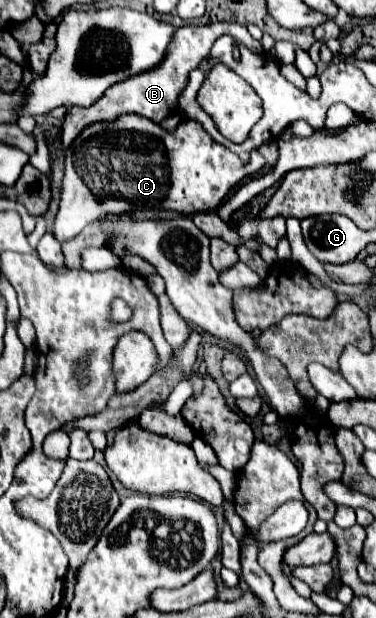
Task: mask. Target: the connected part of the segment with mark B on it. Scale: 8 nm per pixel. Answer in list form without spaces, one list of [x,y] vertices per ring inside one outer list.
[[[215,22],[215,24],[207,24],[207,26],[181,26],[181,28],[177,28],[175,38],[167,50],[167,56],[165,56],[163,64],[159,64],[159,68],[111,86],[99,100],[95,100],[95,104],[87,106],[87,108],[71,106],[63,120],[61,142],[71,144],[75,140],[75,136],[79,136],[79,132],[85,128],[85,124],[91,124],[95,120],[115,120],[115,116],[119,116],[119,112],[137,112],[137,114],[153,120],[155,124],[159,124],[165,116],[175,114],[177,112],[177,96],[179,96],[183,84],[187,82],[187,72],[191,72],[191,68],[199,66],[199,62],[211,50],[213,42],[223,34],[229,34],[235,42],[247,46],[253,52],[261,52],[261,48],[263,48],[261,42],[253,40],[253,36],[241,24]]]

